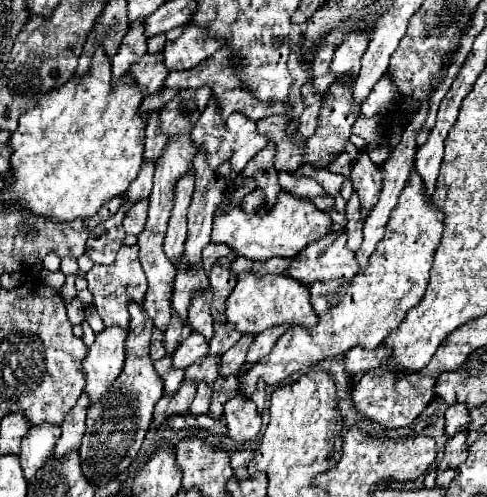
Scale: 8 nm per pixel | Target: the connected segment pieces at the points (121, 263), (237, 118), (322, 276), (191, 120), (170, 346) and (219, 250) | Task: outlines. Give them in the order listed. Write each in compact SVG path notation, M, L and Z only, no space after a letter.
M123 245L117 253L115 263L111 265L93 265L91 271L87 271L87 283L89 283L89 291L93 293L93 305L97 309L97 313L101 315L105 327L121 327L127 329L129 327L129 305L137 303L143 305L143 297L147 291L147 279L145 273L141 269L139 263L139 249L135 245L127 247Z
M233 113L225 125L231 139L235 139L235 151L229 157L229 163L233 171L241 173L243 167L249 163L249 159L253 159L267 145L267 137L257 133L255 121L247 119L241 113Z
M327 235L317 243L311 243L289 259L289 267L285 269L287 277L303 285L311 285L315 281L331 281L331 279L353 279L359 267L353 251L345 245L345 235Z
M201 87L197 91L185 89L179 91L175 99L169 101L159 113L161 131L167 135L167 139L189 133L195 127L197 119L201 117L209 99L211 99L209 87Z
M171 313L171 321L169 321L169 327L163 335L163 345L165 345L165 357L171 357L173 351L177 349L177 343L181 343L183 339L187 339L191 335L191 329L187 323L183 323L177 313Z
M209 243L203 251L203 269L209 273L217 259L231 259L233 261L235 257L237 257L237 253L233 253L229 247L219 245L219 243Z

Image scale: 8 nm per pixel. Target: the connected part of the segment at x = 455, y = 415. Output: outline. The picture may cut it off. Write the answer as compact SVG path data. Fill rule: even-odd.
M463 403L451 405L445 411L445 435L453 437L459 431L465 431L469 425L469 409Z

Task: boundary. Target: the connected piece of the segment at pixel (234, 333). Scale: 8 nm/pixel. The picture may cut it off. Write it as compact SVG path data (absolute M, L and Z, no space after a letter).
M215 323L215 335L209 341L209 357L219 357L241 339L241 333L231 323Z

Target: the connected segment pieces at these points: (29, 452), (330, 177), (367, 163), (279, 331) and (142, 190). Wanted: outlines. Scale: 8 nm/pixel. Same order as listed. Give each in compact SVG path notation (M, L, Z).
M49 423L33 425L31 431L23 437L19 461L27 481L31 481L33 475L39 471L39 467L45 463L45 459L53 455L53 447L59 437L61 437L61 429Z
M309 165L299 167L297 173L299 173L299 175L309 175L309 177L313 177L313 179L317 179L317 181L321 183L321 187L325 189L325 193L331 195L331 197L341 191L341 185L343 185L343 181L345 181L343 175L331 173L331 171L327 171L327 169L317 169L317 171L315 171L315 169L311 169Z
M361 153L353 163L351 181L361 199L361 211L371 211L377 203L377 187L381 187L381 169L369 159L367 153Z
M273 327L273 329L269 329L269 331L261 331L261 335L255 335L255 339L253 339L253 343L251 343L249 351L247 351L245 361L247 361L247 363L259 361L263 355L267 355L267 353L273 349L275 341L277 341L283 333L285 333L285 327Z
M143 163L141 165L141 171L139 171L137 179L125 191L123 205L125 203L135 203L135 201L141 201L141 199L147 199L149 197L151 185L153 185L153 169L155 169L153 163Z

